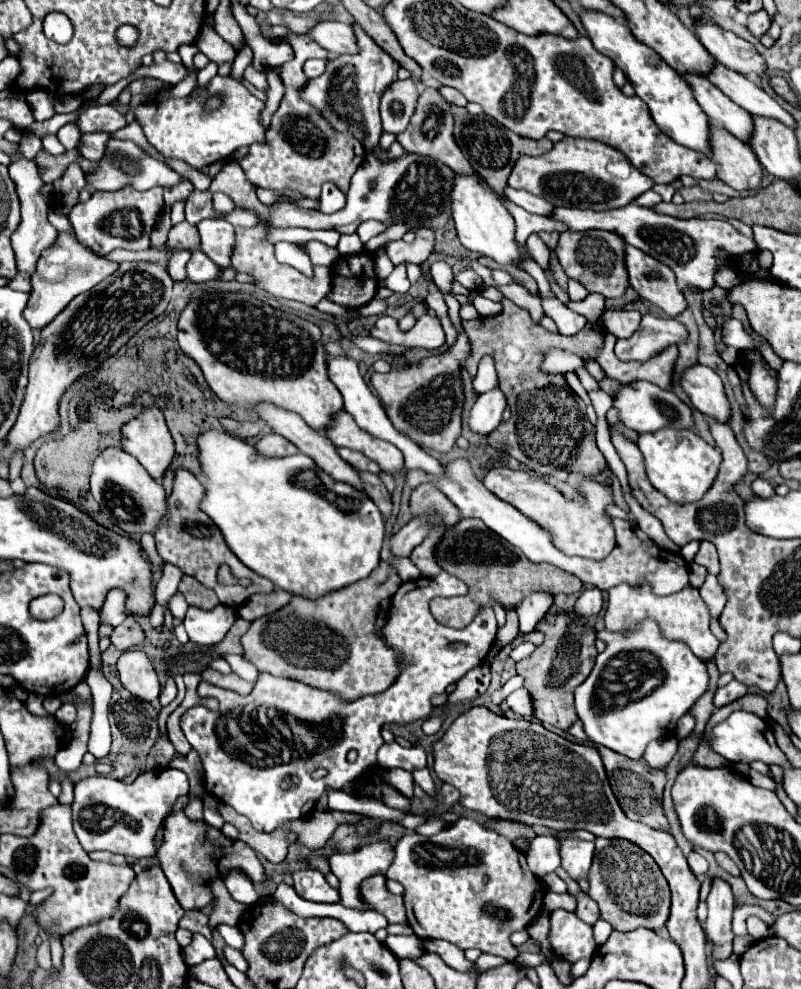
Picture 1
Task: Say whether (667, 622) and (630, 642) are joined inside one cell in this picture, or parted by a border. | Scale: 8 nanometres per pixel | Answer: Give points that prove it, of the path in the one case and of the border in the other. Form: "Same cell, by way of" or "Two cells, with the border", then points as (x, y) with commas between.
Two cells, with the border (606, 629), (610, 632), (626, 633), (635, 630), (639, 625), (645, 623), (647, 619), (652, 619), (666, 640), (684, 643), (693, 653)

